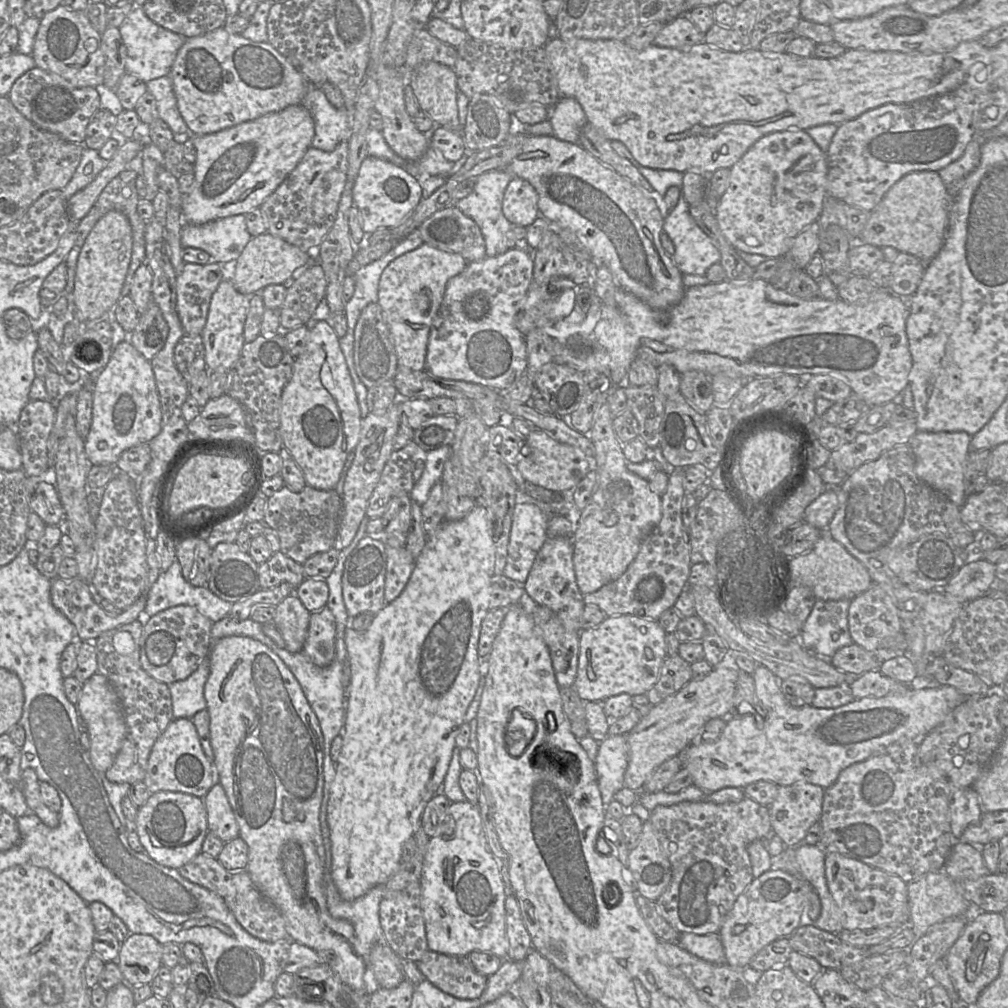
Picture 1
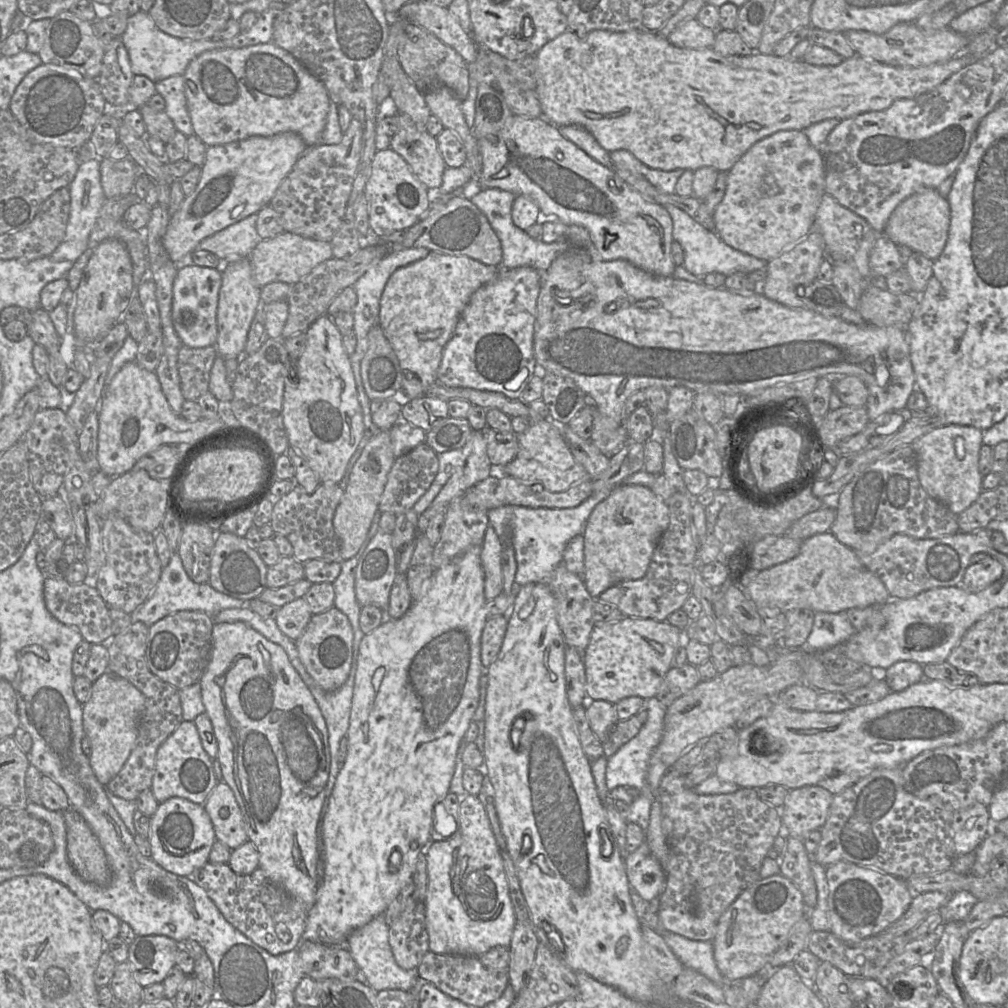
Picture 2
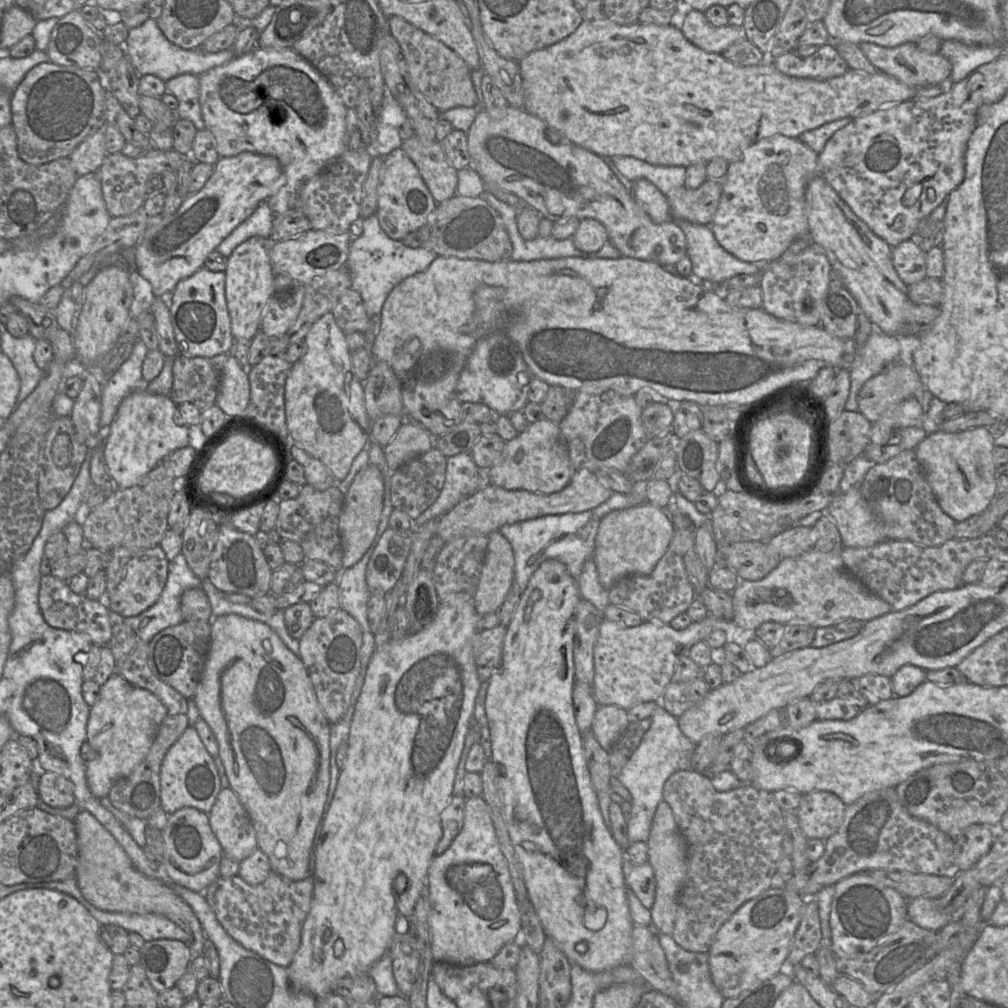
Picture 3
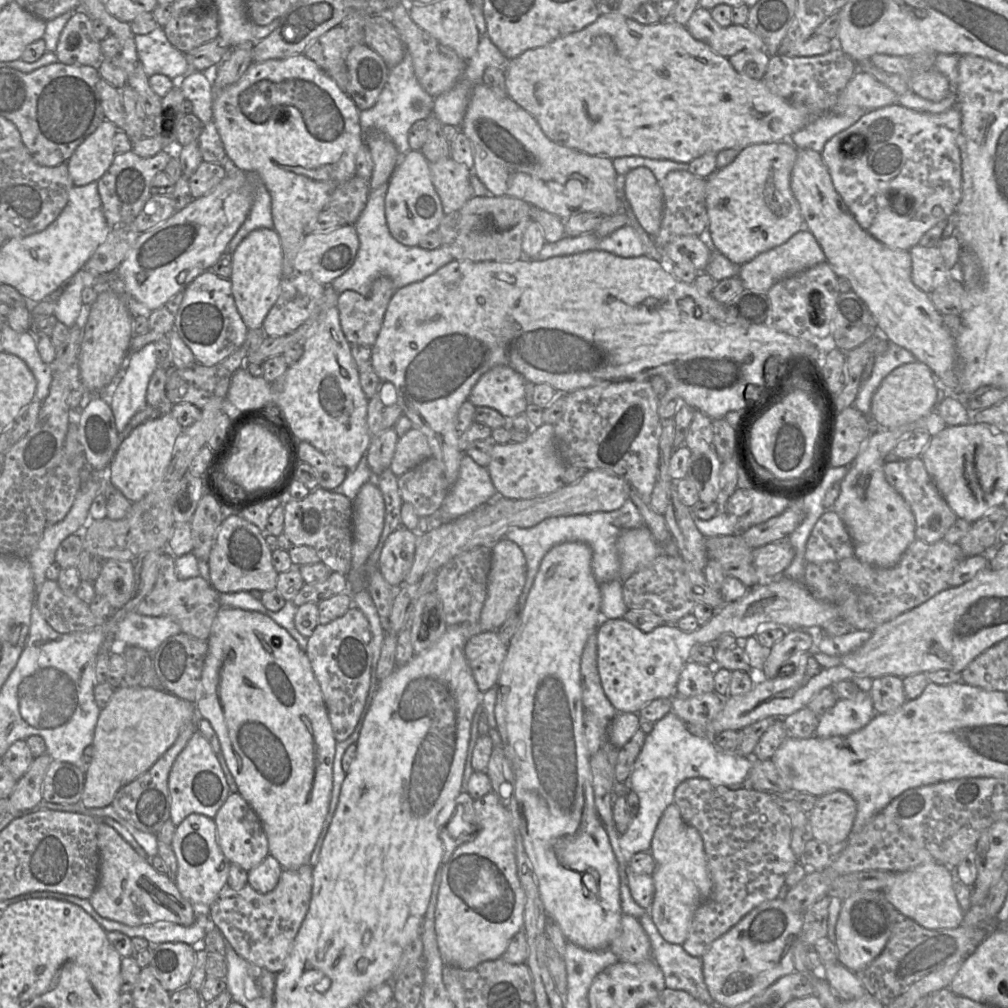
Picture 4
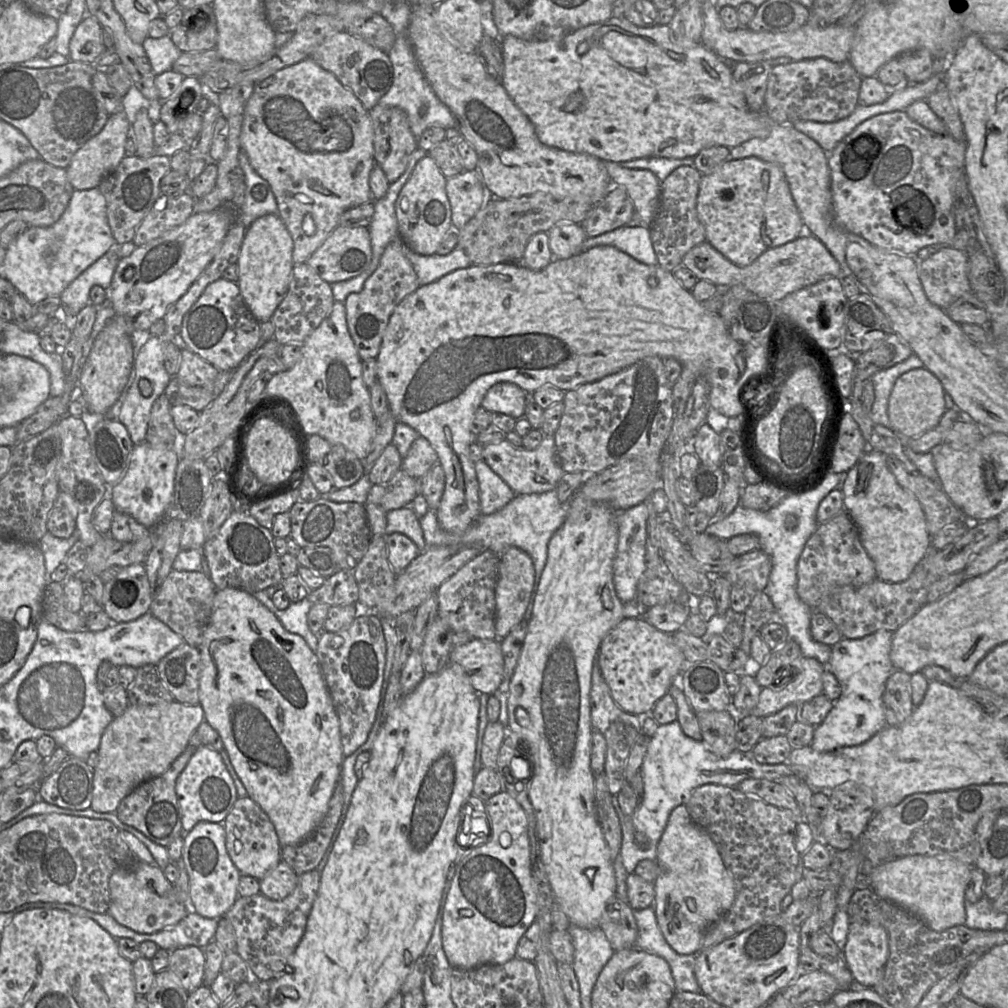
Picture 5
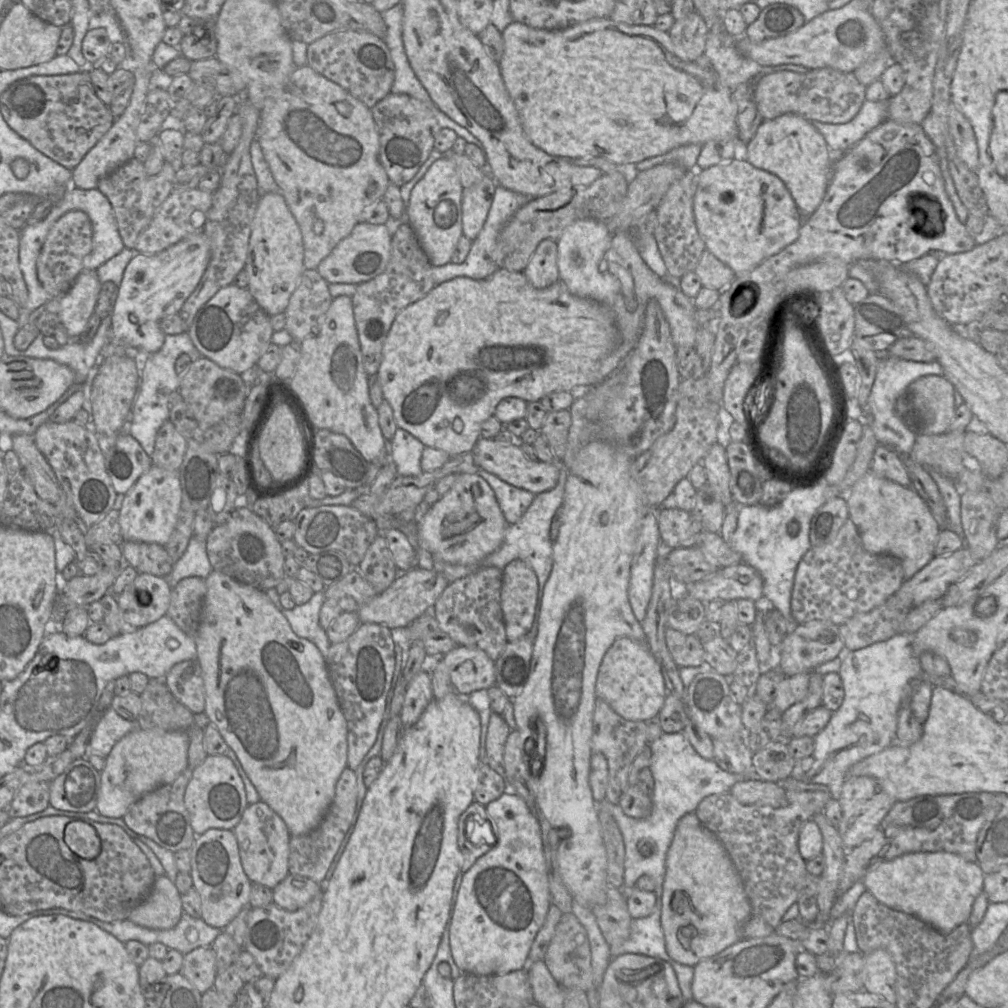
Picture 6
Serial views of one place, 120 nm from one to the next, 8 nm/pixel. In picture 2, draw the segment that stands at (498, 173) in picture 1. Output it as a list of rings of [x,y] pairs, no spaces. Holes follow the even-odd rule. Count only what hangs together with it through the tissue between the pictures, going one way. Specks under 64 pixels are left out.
[[[497,188],[483,189],[470,197],[470,201],[484,214],[491,228],[500,240],[502,247],[501,269],[527,266],[538,271],[545,271],[552,262],[568,248],[565,238],[552,243],[533,239],[525,231],[518,228],[512,221],[511,211],[515,195]]]

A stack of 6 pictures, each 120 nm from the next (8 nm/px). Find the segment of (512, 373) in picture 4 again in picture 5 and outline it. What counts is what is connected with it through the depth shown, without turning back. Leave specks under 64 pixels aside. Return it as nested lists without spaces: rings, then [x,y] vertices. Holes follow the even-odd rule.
[[[498,382],[487,391],[481,407],[488,412],[498,412],[520,419],[525,415],[531,395],[514,383]]]

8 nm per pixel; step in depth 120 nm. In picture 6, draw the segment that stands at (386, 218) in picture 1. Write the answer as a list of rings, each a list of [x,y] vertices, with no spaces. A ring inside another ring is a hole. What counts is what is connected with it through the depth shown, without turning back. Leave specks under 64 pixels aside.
[[[447,155],[432,163],[411,190],[405,211],[406,221],[414,230],[419,244],[432,266],[442,266],[449,263],[453,251],[463,235],[462,191],[463,186],[458,172]]]

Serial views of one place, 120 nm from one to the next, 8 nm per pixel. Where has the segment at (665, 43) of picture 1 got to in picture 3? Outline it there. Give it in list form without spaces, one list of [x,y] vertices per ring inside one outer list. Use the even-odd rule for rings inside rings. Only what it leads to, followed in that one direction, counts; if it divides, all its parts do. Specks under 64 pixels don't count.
[[[684,7],[675,26],[688,41],[710,53],[722,54],[731,44],[745,37],[743,26],[714,26],[703,12]]]

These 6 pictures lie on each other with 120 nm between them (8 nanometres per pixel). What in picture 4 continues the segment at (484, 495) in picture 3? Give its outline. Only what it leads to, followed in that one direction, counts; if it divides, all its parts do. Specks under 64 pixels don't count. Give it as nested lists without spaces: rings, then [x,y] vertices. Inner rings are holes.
[[[588,470],[585,475],[573,484],[566,484],[555,492],[538,496],[532,499],[508,499],[503,496],[492,498],[488,502],[475,508],[473,511],[459,516],[453,520],[444,522],[426,531],[418,532],[414,560],[410,570],[405,576],[404,582],[419,584],[422,576],[431,570],[438,571],[442,566],[455,556],[472,550],[476,547],[492,546],[504,538],[511,527],[528,528],[549,517],[568,516],[578,514],[590,514],[595,512],[609,512],[619,509],[629,499],[632,487],[623,478],[603,470]]]

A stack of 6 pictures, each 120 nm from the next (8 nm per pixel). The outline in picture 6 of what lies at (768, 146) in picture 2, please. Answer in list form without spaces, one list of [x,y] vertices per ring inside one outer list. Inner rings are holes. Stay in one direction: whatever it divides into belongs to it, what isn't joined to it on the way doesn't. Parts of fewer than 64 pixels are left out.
[[[742,154],[728,162],[697,170],[693,214],[705,248],[735,273],[754,268],[793,243],[799,236],[804,219],[784,182],[776,175],[754,167]]]

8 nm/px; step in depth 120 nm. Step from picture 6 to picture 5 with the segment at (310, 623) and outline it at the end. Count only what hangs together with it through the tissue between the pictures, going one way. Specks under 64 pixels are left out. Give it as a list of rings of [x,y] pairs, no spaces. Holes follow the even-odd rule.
[[[265,591],[253,593],[254,597],[265,605],[279,619],[284,628],[291,633],[300,635],[308,644],[313,652],[318,646],[318,635],[312,633],[307,623],[307,615],[314,603],[307,598],[292,602],[284,609],[278,609]]]

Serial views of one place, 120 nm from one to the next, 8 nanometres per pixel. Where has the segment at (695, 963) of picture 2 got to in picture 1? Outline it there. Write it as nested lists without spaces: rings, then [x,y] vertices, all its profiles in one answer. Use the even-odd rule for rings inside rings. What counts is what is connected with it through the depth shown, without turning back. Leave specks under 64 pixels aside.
[[[719,933],[697,935],[680,934],[677,943],[692,955],[710,963],[723,965],[726,963],[724,948]]]

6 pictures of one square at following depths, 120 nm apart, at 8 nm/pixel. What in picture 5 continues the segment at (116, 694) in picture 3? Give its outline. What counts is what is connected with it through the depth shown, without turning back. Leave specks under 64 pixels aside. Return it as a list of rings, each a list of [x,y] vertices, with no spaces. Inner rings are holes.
[[[176,700],[156,705],[133,705],[119,717],[114,717],[105,729],[97,750],[99,762],[93,769],[93,796],[91,809],[100,813],[115,812],[122,801],[141,783],[163,774],[184,752],[190,737],[205,721],[204,710],[200,704],[183,704]]]

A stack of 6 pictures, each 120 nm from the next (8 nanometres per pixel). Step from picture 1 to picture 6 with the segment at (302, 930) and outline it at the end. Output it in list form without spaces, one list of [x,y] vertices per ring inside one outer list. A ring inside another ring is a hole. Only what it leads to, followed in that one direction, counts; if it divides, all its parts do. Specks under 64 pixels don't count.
[[[215,570],[205,579],[205,584],[206,594],[203,599],[199,627],[195,635],[197,660],[204,680],[204,713],[236,754],[261,801],[269,805],[283,819],[291,836],[307,834],[321,823],[334,799],[337,780],[347,767],[347,722],[331,682],[325,658],[315,644],[293,632],[286,617],[276,608],[265,591],[241,583]]]

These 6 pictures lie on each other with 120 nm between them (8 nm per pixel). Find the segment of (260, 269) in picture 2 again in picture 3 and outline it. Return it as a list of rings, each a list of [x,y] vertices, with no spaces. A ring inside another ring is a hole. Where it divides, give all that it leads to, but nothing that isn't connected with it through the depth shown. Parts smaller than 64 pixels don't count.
[[[308,230],[294,238],[273,243],[269,258],[274,275],[286,274],[298,284],[307,285],[317,276],[345,267],[351,239],[348,233],[334,234],[324,230]]]

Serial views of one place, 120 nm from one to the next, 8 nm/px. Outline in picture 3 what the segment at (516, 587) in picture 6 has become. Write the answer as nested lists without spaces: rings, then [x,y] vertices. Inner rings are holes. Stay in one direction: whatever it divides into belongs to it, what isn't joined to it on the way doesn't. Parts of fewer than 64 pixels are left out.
[[[499,530],[488,535],[488,547],[478,586],[473,594],[478,615],[497,612],[514,581],[514,553]]]

